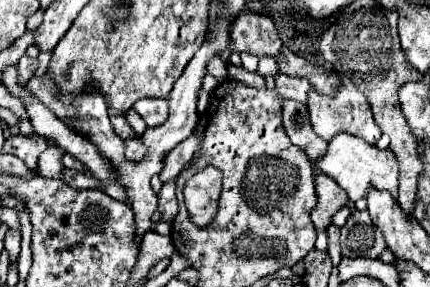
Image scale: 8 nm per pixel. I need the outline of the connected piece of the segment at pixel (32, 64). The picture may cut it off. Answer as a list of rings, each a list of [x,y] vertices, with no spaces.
[[[22,56],[20,58],[20,62],[18,62],[18,80],[22,82],[22,84],[26,84],[32,76],[34,76],[34,72],[36,72],[36,68],[38,68],[38,60],[36,58],[30,58],[30,56]]]

